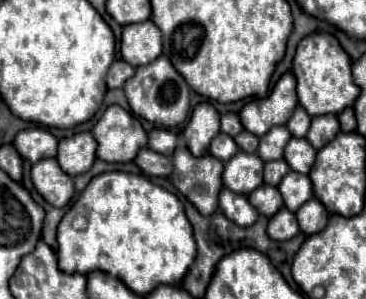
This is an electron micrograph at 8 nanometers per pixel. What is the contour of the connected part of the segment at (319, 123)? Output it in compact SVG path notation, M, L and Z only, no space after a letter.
M319 115L313 117L313 123L309 127L307 133L307 141L315 147L321 149L325 143L329 143L329 139L333 139L333 135L339 133L339 123L337 123L337 115Z

